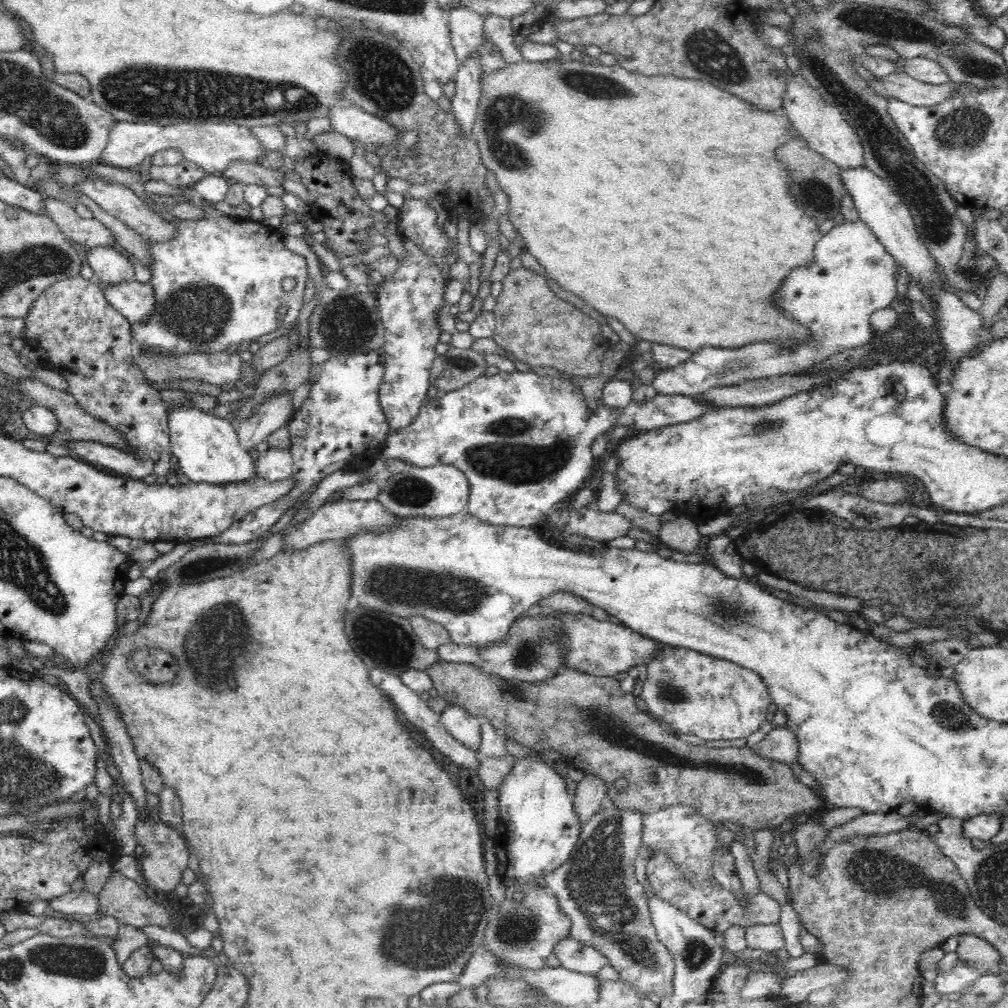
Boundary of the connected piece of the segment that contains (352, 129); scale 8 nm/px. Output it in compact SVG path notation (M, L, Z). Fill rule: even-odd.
M352 104L330 106L326 116L332 131L352 142L370 144L396 144L397 132L378 116L363 111Z

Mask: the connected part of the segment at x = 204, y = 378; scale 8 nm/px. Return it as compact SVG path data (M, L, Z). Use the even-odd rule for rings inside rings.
M224 352L224 354L192 354L192 356L153 356L152 353L140 353L136 356L136 365L142 369L144 377L150 384L162 385L171 380L198 380L216 386L231 385L232 388L241 388L242 368L244 361L241 356L233 352Z

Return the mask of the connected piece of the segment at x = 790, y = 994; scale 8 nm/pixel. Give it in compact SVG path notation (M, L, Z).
M821 962L812 968L787 974L786 978L782 979L781 1000L796 1005L806 1001L811 992L840 984L844 982L844 978L846 971L842 971L842 967Z

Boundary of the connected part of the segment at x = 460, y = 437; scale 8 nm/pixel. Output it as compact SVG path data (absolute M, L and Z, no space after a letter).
M499 371L494 376L486 378L486 376L480 376L472 380L466 386L448 391L445 396L442 398L434 397L430 399L427 403L424 402L423 406L420 408L418 417L404 428L398 428L398 430L390 430L388 436L384 439L384 442L378 446L378 452L376 452L376 459L398 459L401 461L406 461L410 466L414 468L428 468L433 467L437 464L450 465L454 468L458 468L469 481L470 484L470 496L469 503L467 504L466 512L472 513L478 520L481 520L483 523L491 525L502 525L506 527L534 527L538 524L538 520L544 520L549 513L549 510L552 507L562 506L568 501L574 494L583 488L588 481L595 475L593 471L592 464L594 464L594 455L590 450L590 446L598 436L598 434L605 434L606 430L612 426L612 424L623 424L624 426L629 426L630 429L638 428L638 430L654 430L662 427L689 423L692 420L698 420L706 414L712 414L712 412L718 412L718 410L724 410L724 408L730 407L716 407L710 405L700 399L700 396L682 396L682 395L658 395L654 400L642 406L637 406L630 404L624 412L613 412L613 410L607 410L604 408L604 405L598 412L591 414L589 412L588 406L584 401L583 394L580 393L580 389L576 387L569 380L561 380L553 376L538 376L533 372L522 374L518 371L508 373Z

